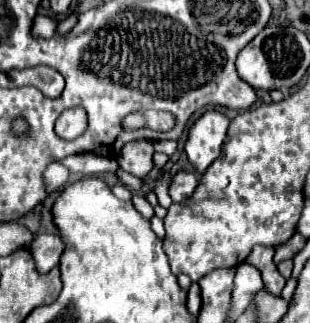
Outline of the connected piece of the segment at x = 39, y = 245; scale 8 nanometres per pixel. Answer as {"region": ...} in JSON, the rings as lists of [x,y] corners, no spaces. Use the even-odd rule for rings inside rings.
{"region":[[[37,235],[31,243],[31,253],[41,273],[47,273],[49,269],[53,269],[53,265],[59,263],[59,255],[63,253],[63,249],[65,245],[59,235]]]}

